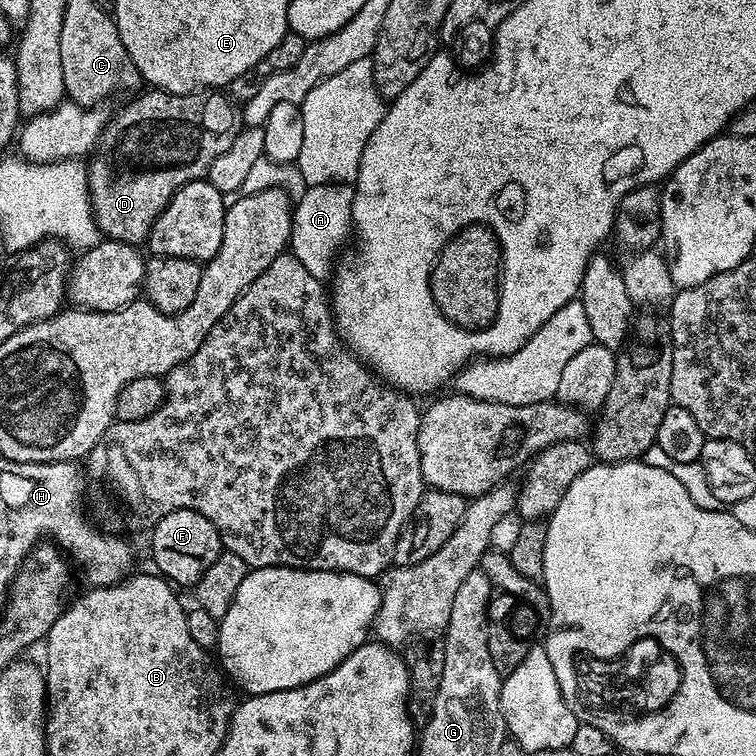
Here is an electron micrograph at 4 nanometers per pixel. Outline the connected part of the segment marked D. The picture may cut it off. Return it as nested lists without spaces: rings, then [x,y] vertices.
[[[197,90],[186,94],[144,91],[132,98],[137,100],[130,101],[117,116],[115,113],[109,119],[104,133],[100,135],[100,143],[86,164],[88,191],[92,193],[96,223],[100,225],[103,235],[109,240],[137,246],[147,241],[152,223],[158,214],[162,214],[170,198],[174,198],[182,186],[205,179],[210,162],[214,162],[218,154],[226,154],[226,150],[230,150],[242,127],[241,109],[223,91]]]

